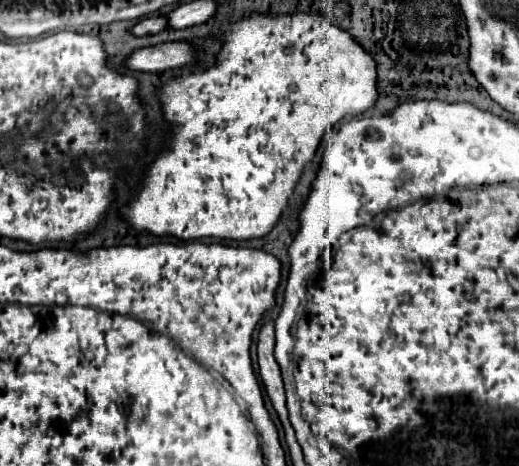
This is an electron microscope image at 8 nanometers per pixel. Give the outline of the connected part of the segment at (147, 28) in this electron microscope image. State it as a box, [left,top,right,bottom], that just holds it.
[131,17,167,37]

